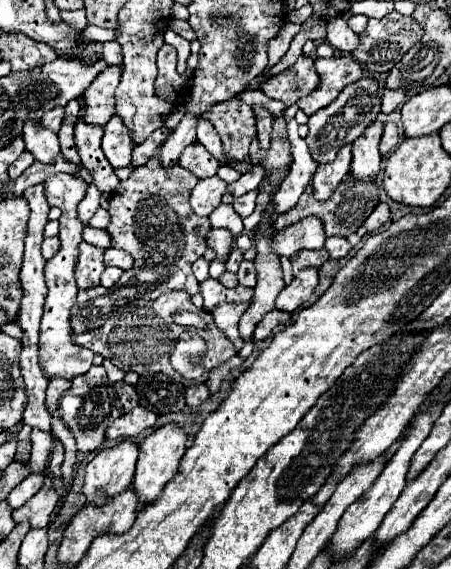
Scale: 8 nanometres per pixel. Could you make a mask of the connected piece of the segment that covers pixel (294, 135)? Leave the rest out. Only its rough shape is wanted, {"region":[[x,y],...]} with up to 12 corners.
{"region":[[288,123],[294,161],[272,199],[274,219],[298,203],[318,163],[312,163],[298,123]]}

